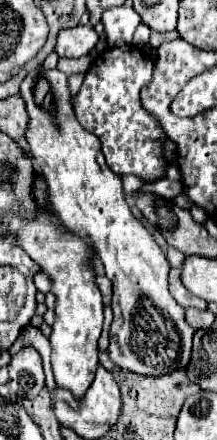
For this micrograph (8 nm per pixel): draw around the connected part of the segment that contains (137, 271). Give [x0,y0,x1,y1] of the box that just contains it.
[21,68,195,378]

